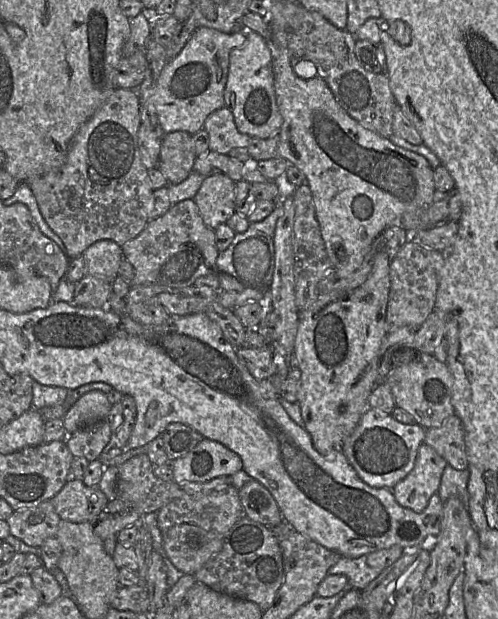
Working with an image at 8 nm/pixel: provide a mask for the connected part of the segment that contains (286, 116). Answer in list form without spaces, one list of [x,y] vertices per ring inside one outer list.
[[[270,27],[270,38],[267,41],[272,56],[276,103],[283,119],[283,123],[278,132],[278,157],[285,159],[289,162],[289,164],[293,164],[305,175],[307,185],[312,193],[315,215],[319,223],[321,236],[323,238],[328,257],[337,274],[341,277],[347,277],[361,267],[366,255],[371,249],[373,242],[385,229],[390,226],[400,226],[400,220],[404,215],[415,215],[416,213],[424,210],[433,202],[434,194],[436,192],[434,169],[424,156],[393,144],[388,138],[382,137],[377,133],[363,127],[360,123],[353,119],[339,105],[330,88],[322,78],[319,76],[310,79],[298,77],[294,72],[294,66],[289,58],[288,36],[288,32],[282,27]]]

